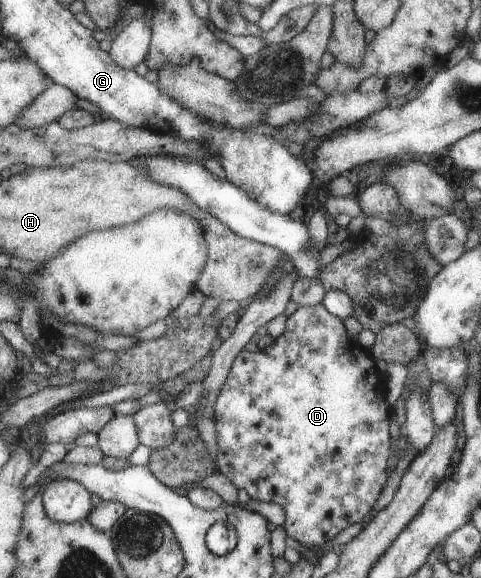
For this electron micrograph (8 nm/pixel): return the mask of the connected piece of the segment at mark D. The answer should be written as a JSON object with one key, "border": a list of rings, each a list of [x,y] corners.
{"border":[[[322,303],[316,306],[298,307],[296,312],[287,318],[285,330],[275,338],[275,343],[267,348],[258,349],[257,352],[242,349],[236,355],[213,406],[220,472],[223,472],[239,489],[245,488],[252,499],[269,503],[276,502],[282,506],[287,516],[286,524],[284,524],[287,535],[298,540],[300,544],[317,547],[332,540],[347,526],[364,519],[372,510],[374,502],[378,500],[382,487],[389,477],[386,462],[390,458],[391,441],[388,422],[392,408],[386,400],[388,379],[375,364],[372,364],[371,354],[362,350],[362,347],[357,339],[348,338],[342,320],[338,320],[336,315],[328,312]]]}

